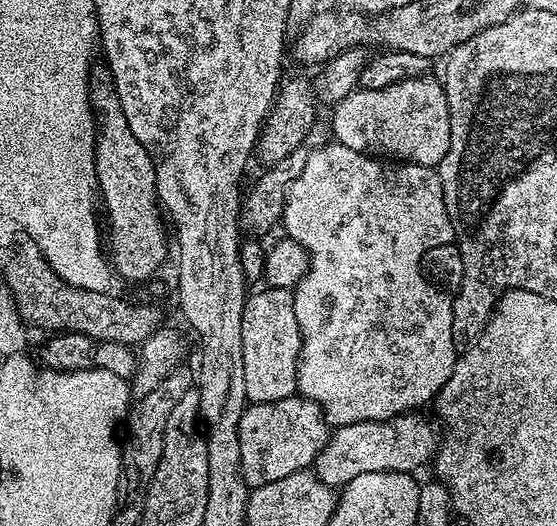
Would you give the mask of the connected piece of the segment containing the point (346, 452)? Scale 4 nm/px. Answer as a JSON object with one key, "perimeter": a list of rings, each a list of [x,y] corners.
{"perimeter":[[[406,413],[390,419],[368,419],[338,427],[330,434],[327,445],[323,445],[323,449],[317,454],[317,459],[314,460],[311,470],[314,475],[319,477],[319,481],[323,481],[323,485],[334,489],[345,487],[351,481],[355,481],[355,477],[359,477],[363,473],[416,472],[416,467],[421,467],[429,458],[429,462],[434,458],[435,452],[438,450],[438,448],[436,449],[437,443],[439,447],[439,435],[437,439],[437,431],[433,428],[434,420],[430,419],[424,419],[421,413]]]}

